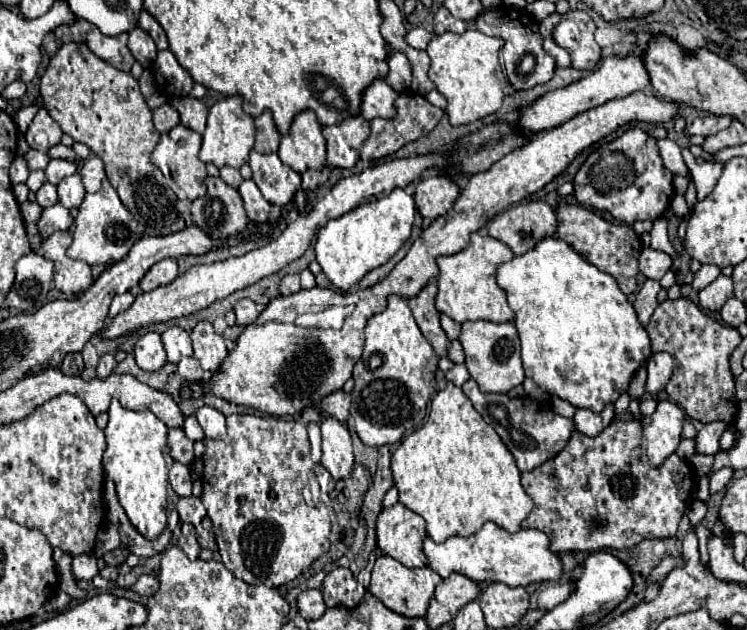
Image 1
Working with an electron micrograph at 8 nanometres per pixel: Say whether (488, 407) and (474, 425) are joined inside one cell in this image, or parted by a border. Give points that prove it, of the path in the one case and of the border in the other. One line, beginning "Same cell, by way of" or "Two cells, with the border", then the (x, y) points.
Two cells, with the border (462, 388), (463, 393), (473, 404), (474, 410), (501, 437), (502, 442), (505, 443), (510, 454), (515, 458), (519, 471), (522, 472)

